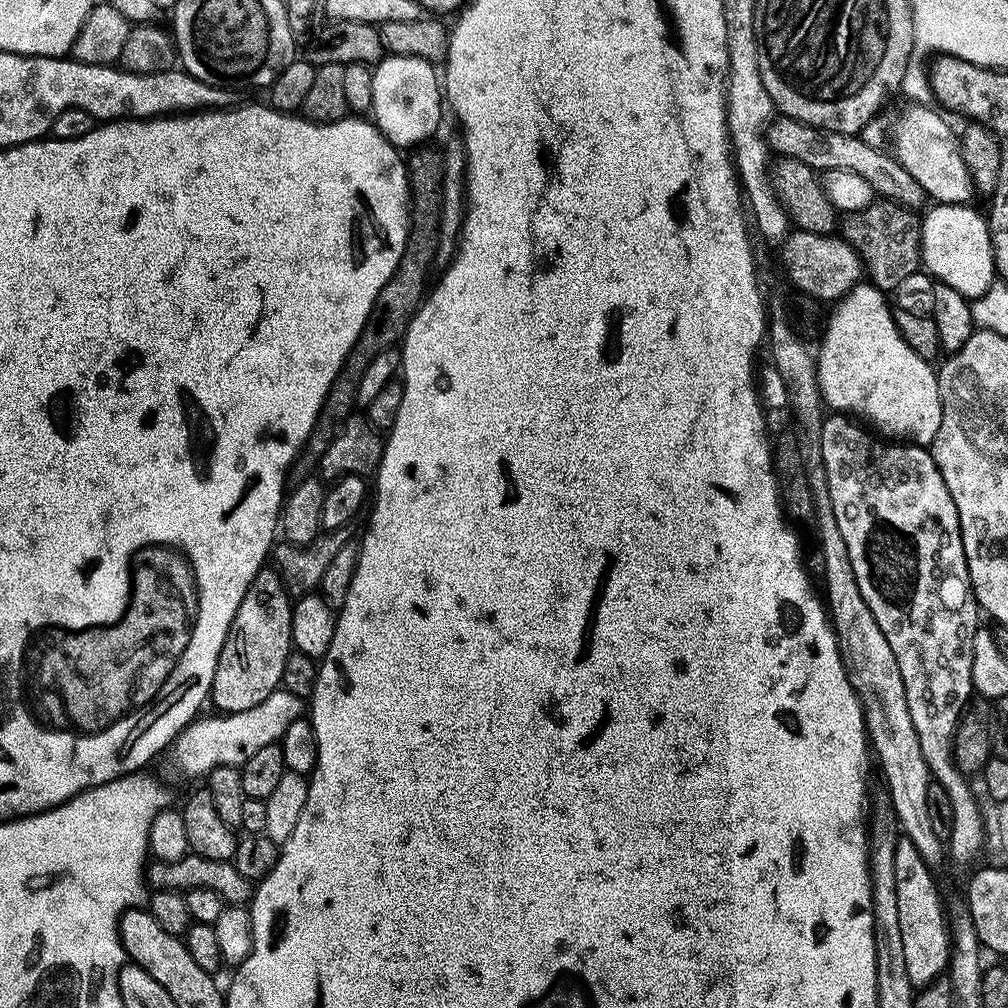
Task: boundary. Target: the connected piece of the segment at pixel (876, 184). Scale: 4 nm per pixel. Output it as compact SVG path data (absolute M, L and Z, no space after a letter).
M781 117L775 121L768 132L771 149L775 153L780 152L781 157L800 161L820 174L830 171L852 171L868 181L876 194L885 201L895 201L896 204L904 205L911 210L920 210L926 202L926 195L918 180L906 171L895 157L882 154L863 140L860 136L824 132L820 128L808 127L788 117Z

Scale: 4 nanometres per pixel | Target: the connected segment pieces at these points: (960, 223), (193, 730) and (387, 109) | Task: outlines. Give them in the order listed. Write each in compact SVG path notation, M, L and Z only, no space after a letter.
M938 204L934 207L921 223L921 254L925 271L935 281L953 287L970 301L984 297L998 278L989 221L985 217L983 219L971 205Z
M285 691L275 692L259 706L238 715L223 715L193 721L180 733L173 745L172 755L179 770L192 778L206 778L214 769L224 766L241 768L266 746L281 743L286 730L306 712L305 701Z
M389 55L377 64L373 78L371 115L379 131L400 150L429 143L442 124L444 111L444 92L435 65L416 57Z

